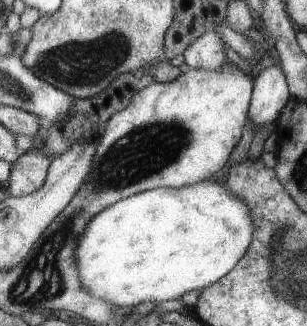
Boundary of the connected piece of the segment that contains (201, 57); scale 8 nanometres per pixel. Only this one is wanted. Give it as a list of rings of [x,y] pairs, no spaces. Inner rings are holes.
[[[213,30],[193,39],[181,54],[189,69],[218,71],[223,63],[229,62],[223,53],[223,42]]]

